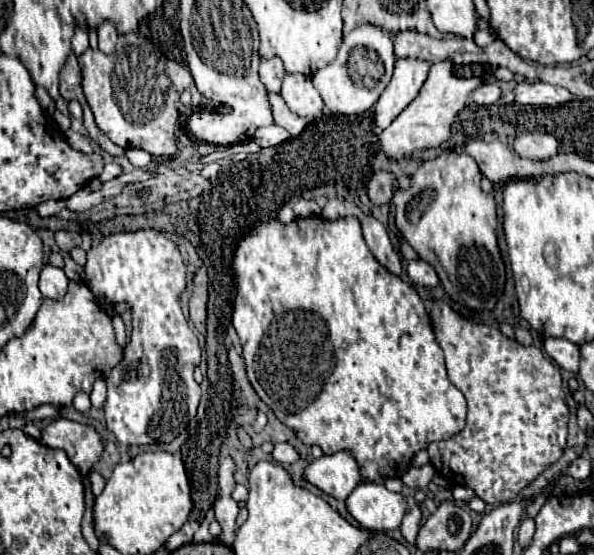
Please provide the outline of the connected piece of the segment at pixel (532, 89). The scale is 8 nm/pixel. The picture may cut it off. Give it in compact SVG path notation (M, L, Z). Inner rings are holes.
M521 82L515 86L515 100L519 104L531 106L557 106L569 102L573 94L561 86L553 86L547 82Z

